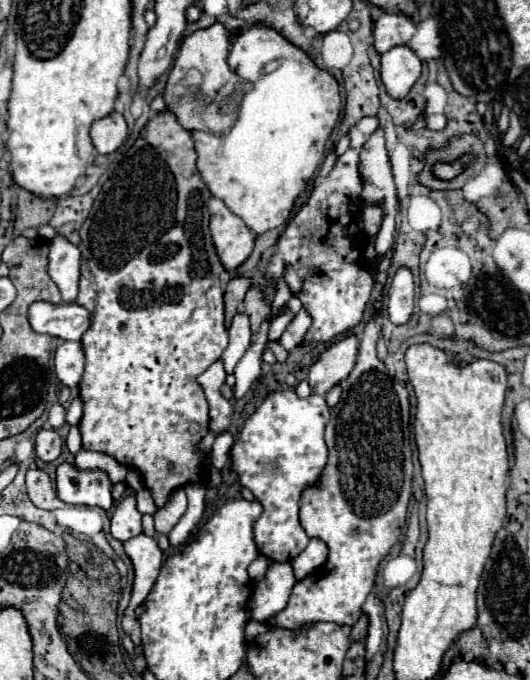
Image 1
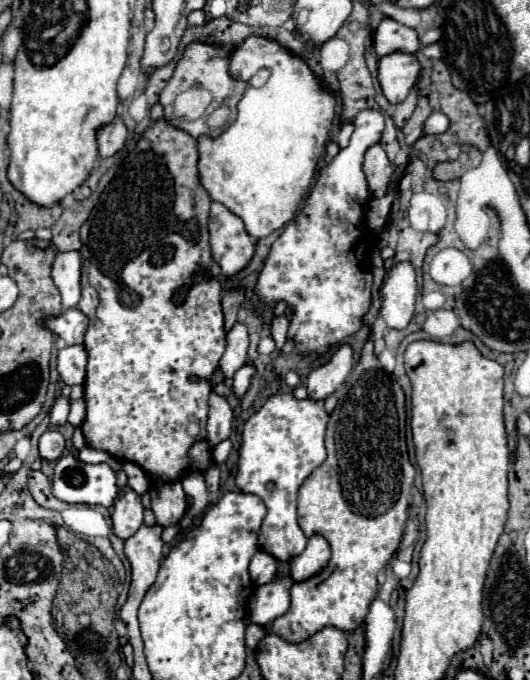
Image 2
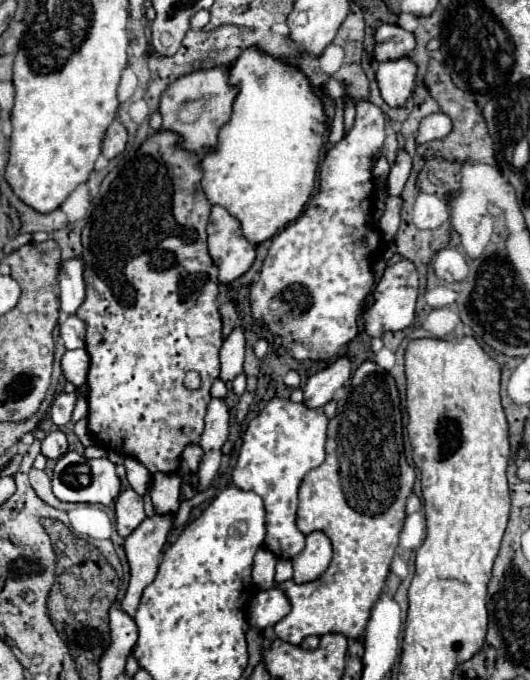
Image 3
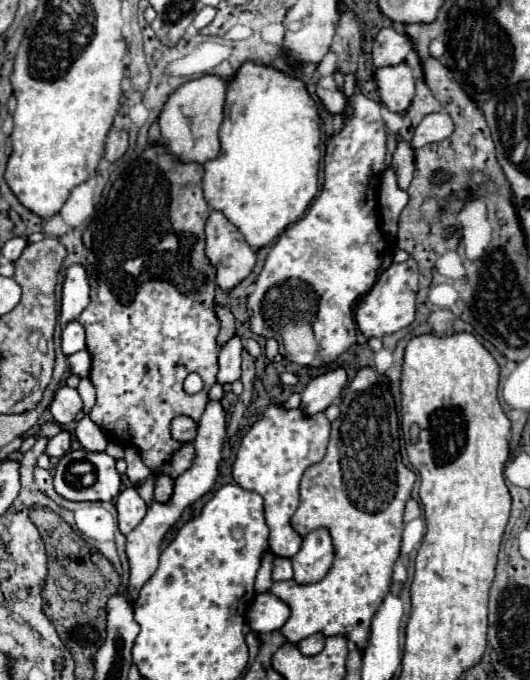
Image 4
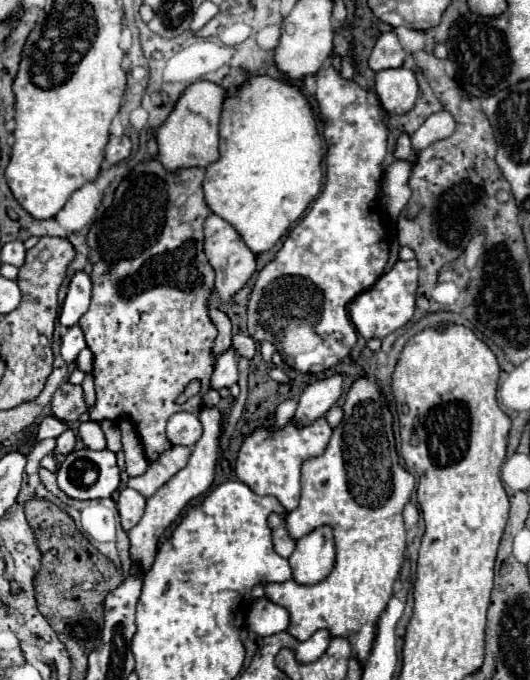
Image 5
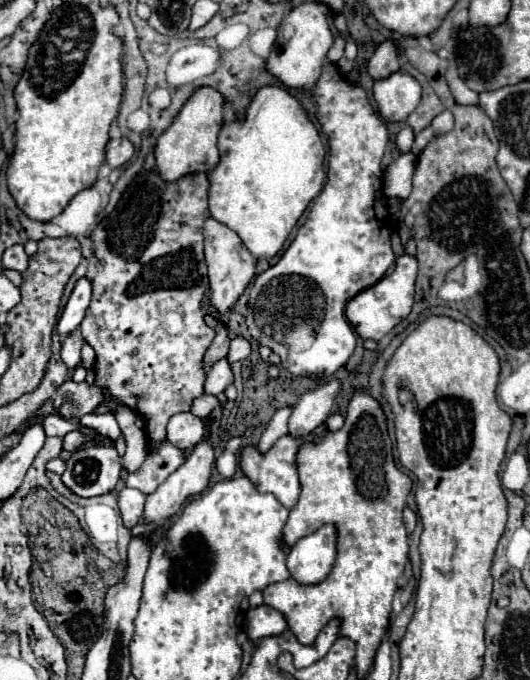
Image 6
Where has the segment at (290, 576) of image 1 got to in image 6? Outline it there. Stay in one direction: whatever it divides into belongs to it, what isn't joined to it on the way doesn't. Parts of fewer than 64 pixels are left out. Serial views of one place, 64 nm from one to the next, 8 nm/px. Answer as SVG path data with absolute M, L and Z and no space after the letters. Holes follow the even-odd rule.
M260 604L246 614L246 634L250 640L260 640L266 636L282 634L288 628L286 618L276 608Z

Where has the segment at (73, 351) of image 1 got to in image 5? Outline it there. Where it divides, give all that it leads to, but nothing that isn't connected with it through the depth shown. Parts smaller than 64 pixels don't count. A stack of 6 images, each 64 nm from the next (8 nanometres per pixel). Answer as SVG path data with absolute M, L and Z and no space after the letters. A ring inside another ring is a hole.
M84 348L80 354L78 354L78 360L76 360L76 368L82 370L82 372L92 372L92 364L94 364L94 356L88 348Z

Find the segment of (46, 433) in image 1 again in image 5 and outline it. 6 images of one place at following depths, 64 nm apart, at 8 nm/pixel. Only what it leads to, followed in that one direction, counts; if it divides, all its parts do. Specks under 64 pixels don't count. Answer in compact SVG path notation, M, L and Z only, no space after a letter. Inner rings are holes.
M66 430L56 438L54 454L64 454L66 456L66 454L70 454L74 450L74 444L76 444L76 434L72 430Z

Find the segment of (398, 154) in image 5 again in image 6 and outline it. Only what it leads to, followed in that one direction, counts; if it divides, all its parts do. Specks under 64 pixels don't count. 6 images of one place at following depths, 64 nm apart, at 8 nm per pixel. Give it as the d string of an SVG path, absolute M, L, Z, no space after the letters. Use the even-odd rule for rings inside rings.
M404 126L400 130L400 134L398 134L398 150L400 152L408 152L410 146L412 146L412 142L414 142L414 132L412 132L412 128Z

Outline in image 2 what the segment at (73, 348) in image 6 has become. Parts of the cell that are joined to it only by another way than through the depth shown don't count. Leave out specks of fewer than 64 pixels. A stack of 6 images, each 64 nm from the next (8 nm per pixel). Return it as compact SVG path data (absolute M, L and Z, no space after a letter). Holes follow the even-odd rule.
M68 308L58 316L46 316L42 326L60 336L66 344L82 344L88 328L88 316L78 308Z

